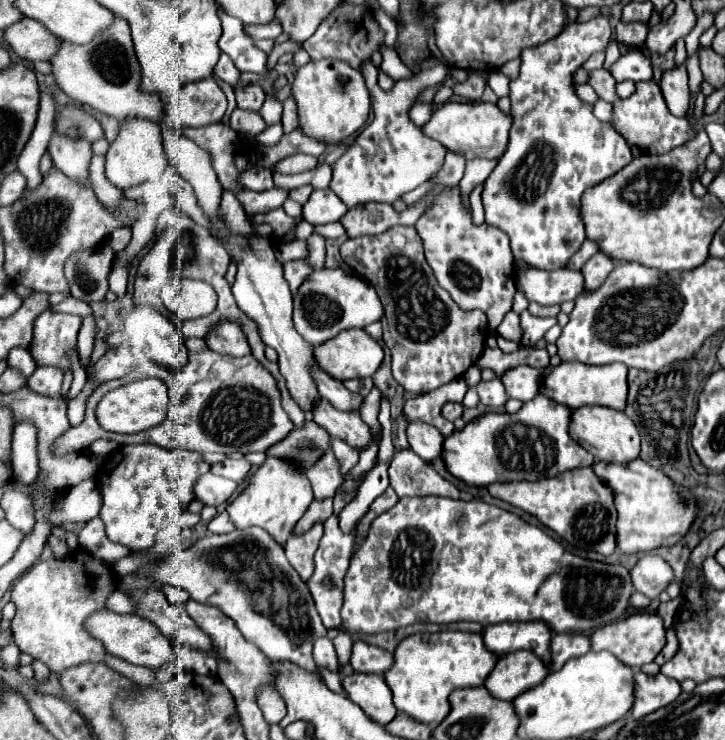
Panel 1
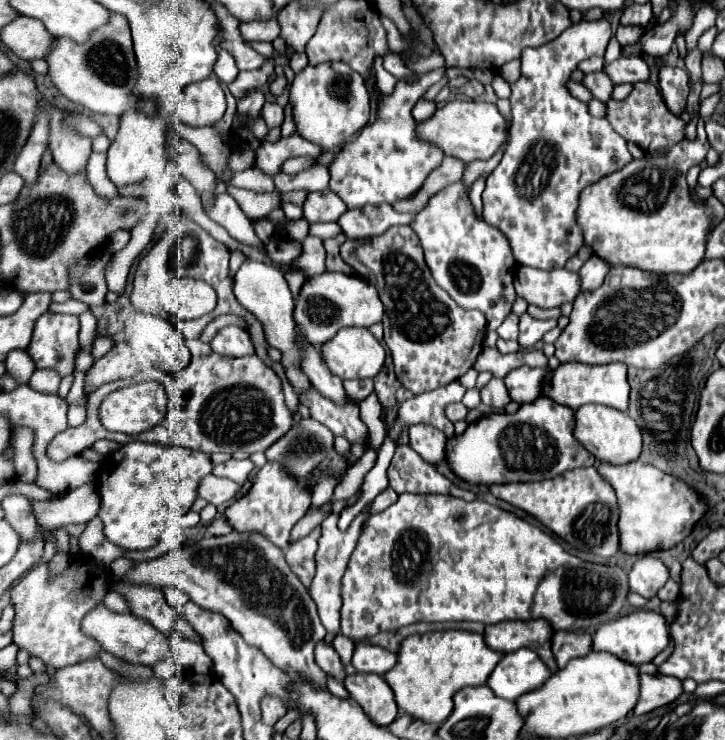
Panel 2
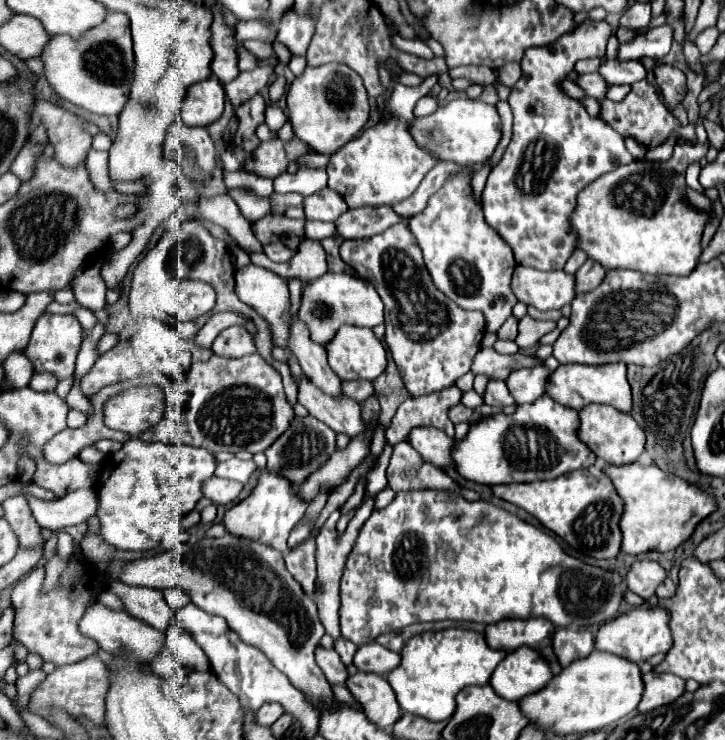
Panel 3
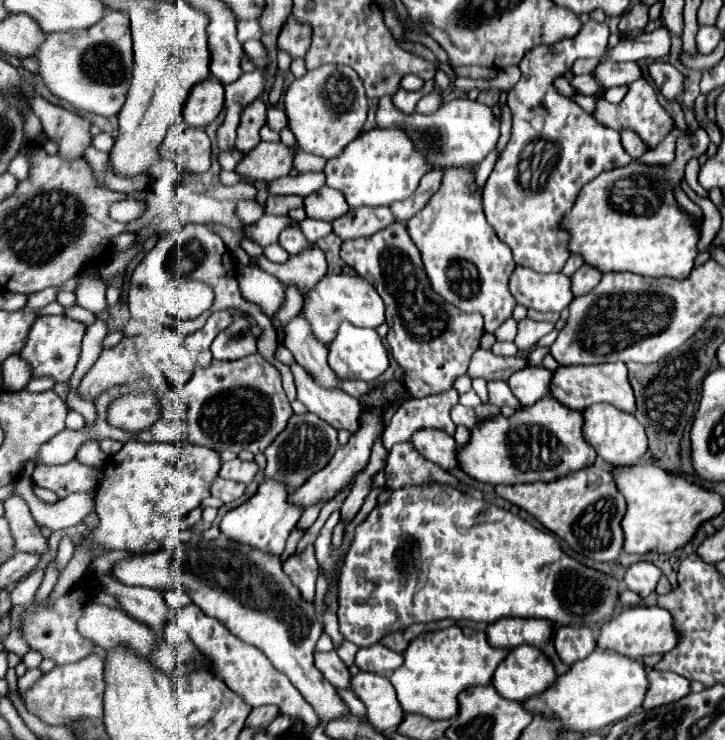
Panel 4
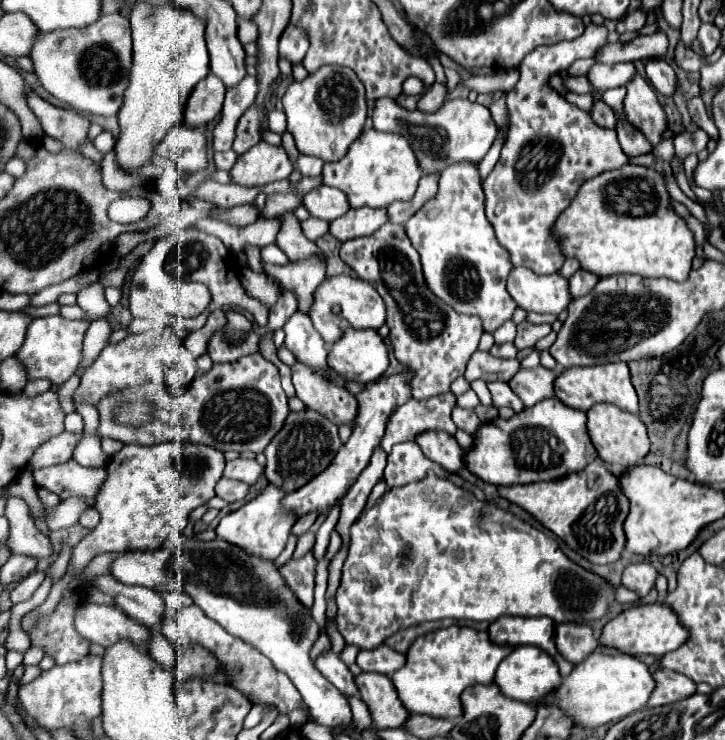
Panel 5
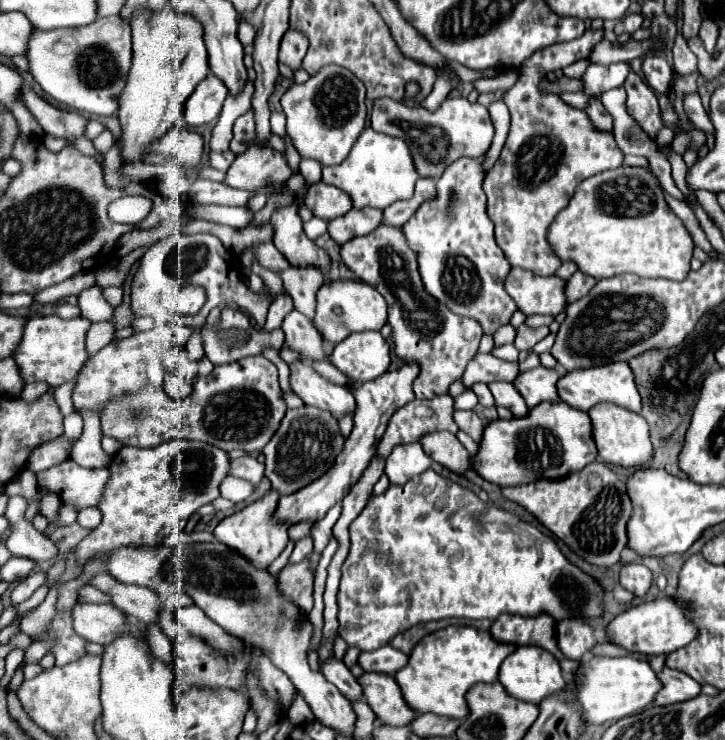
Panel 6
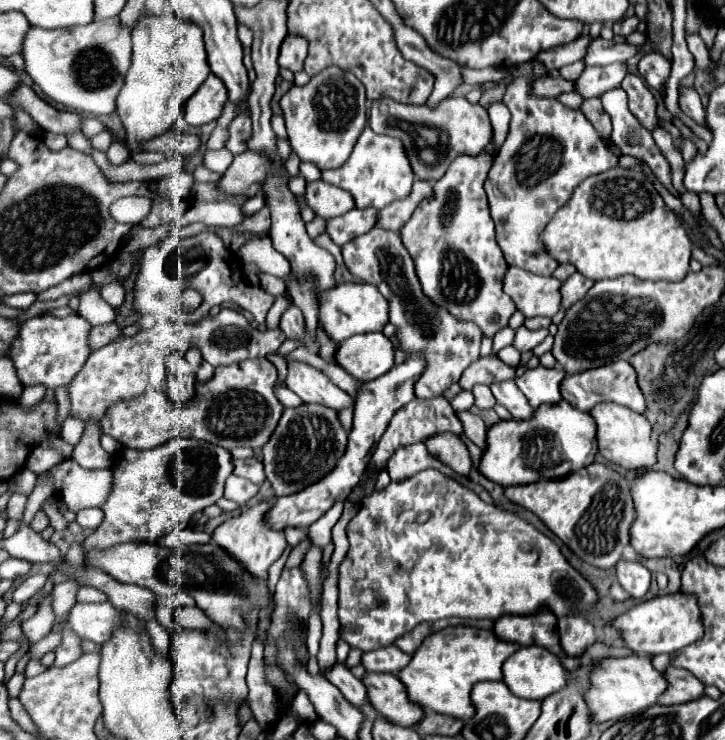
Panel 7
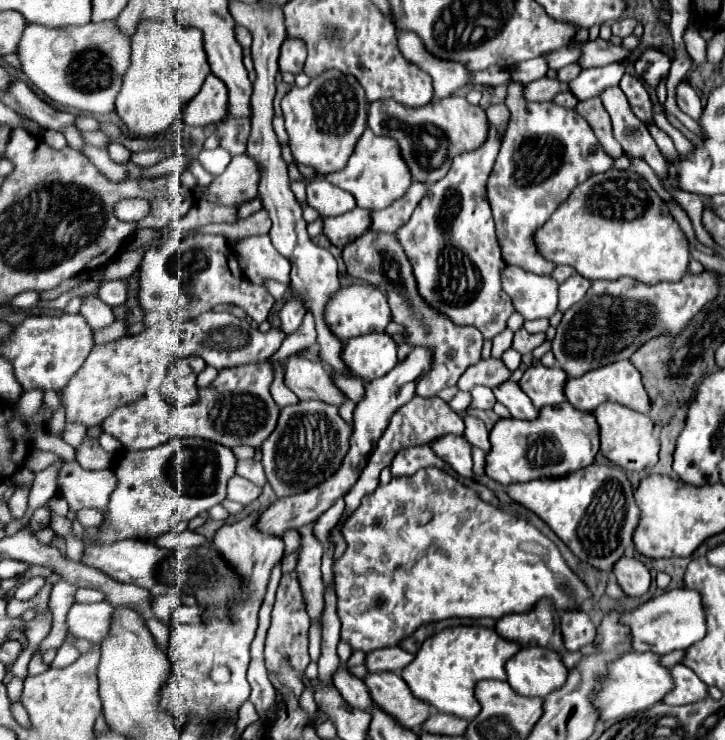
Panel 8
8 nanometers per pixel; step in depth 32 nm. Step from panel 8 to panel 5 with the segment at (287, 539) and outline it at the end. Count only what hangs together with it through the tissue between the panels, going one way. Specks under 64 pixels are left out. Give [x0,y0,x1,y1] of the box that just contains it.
[292,512,318,536]

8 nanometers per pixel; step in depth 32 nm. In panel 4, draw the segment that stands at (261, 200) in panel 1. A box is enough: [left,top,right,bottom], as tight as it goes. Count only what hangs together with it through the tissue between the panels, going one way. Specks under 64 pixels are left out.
[236,198,266,224]

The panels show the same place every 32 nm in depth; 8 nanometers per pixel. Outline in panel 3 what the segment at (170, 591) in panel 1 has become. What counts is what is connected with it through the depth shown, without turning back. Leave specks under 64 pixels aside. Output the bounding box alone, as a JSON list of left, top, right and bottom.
[166,588,190,612]

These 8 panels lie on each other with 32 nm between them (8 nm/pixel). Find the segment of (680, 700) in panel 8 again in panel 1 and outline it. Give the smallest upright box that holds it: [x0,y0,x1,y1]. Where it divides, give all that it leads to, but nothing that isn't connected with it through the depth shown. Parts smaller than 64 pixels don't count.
[630,670,680,720]

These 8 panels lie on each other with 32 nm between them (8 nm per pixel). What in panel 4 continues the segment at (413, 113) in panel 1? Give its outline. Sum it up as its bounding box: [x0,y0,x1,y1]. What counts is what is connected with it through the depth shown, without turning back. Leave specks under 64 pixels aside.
[416,86,442,114]

